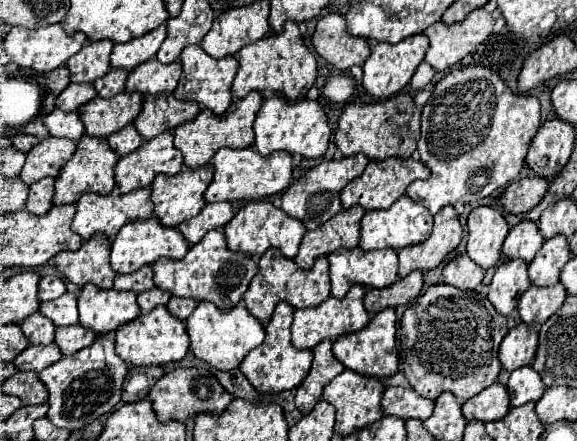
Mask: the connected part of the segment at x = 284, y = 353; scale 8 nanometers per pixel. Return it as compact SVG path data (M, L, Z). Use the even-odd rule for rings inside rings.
M286 301L278 303L274 315L270 317L270 323L266 325L264 343L254 347L254 351L250 351L240 363L240 371L262 393L280 393L286 389L294 389L302 383L302 379L310 371L312 357L314 357L312 351L310 349L296 349L292 345L292 337L290 337L292 315L294 315L294 307L290 307L290 303L286 303Z

